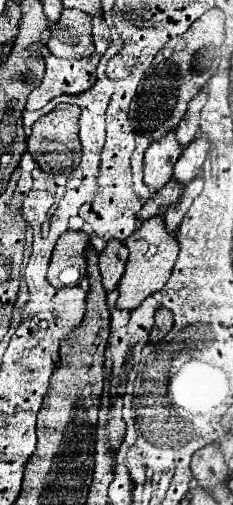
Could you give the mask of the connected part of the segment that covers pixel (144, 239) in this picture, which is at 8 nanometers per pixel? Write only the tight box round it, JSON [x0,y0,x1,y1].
[116,217,178,311]

